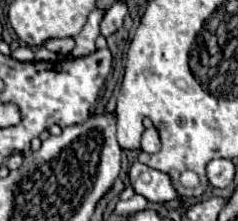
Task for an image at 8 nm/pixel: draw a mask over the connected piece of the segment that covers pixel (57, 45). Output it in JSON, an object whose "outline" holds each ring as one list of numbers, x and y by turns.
{"outline":[[50,38,48,42,44,42,44,46,56,54,68,56,74,48,74,38]]}

